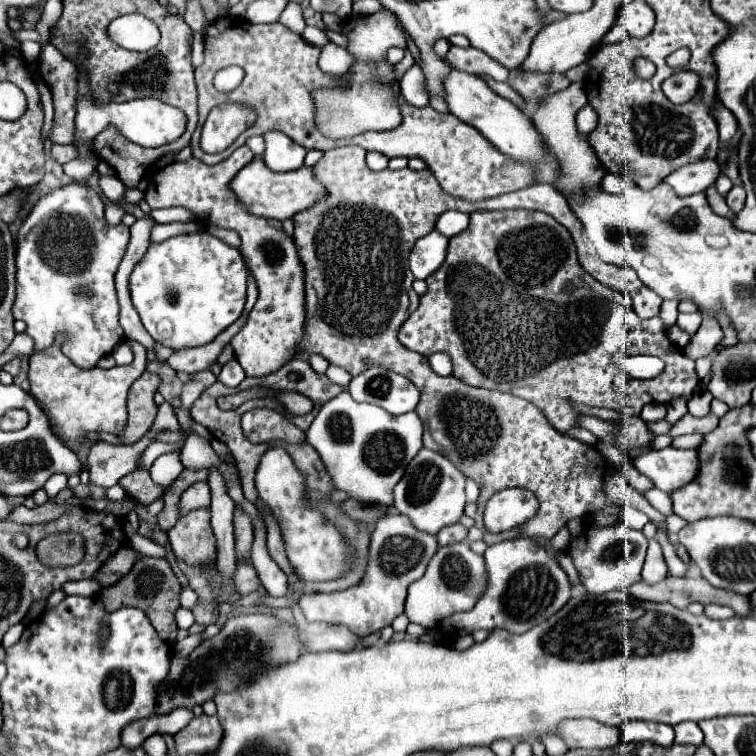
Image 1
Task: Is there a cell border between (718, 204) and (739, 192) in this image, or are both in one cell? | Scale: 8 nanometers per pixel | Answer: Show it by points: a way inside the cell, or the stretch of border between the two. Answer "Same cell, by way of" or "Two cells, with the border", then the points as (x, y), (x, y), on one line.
Two cells, with the border (725, 197), (725, 201), (727, 202), (729, 209), (731, 209), (731, 211), (733, 211), (733, 213), (736, 214)

